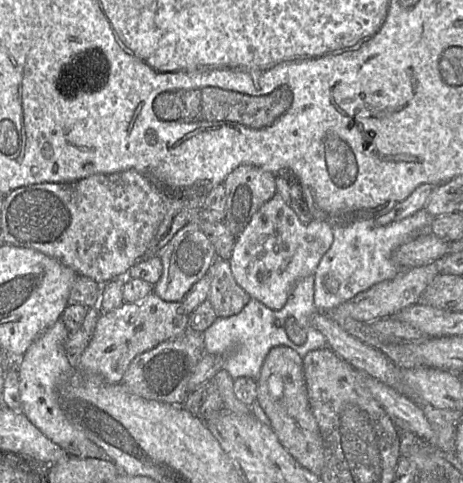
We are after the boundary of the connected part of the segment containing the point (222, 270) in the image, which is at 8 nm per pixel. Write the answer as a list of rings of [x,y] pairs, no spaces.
[[[215,258],[209,269],[212,280],[207,300],[217,317],[225,318],[240,313],[251,297],[237,284],[229,260]]]

